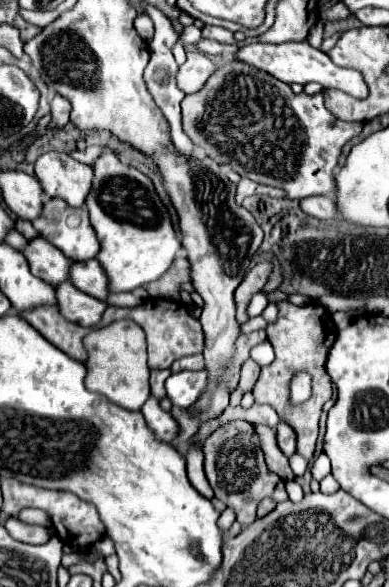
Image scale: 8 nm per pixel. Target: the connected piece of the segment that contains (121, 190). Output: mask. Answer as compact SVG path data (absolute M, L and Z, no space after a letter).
M103 153L93 163L93 187L85 199L91 227L97 233L101 251L97 261L109 275L109 291L133 291L159 279L181 249L169 213L157 197L151 181L137 169L125 167L113 153Z

